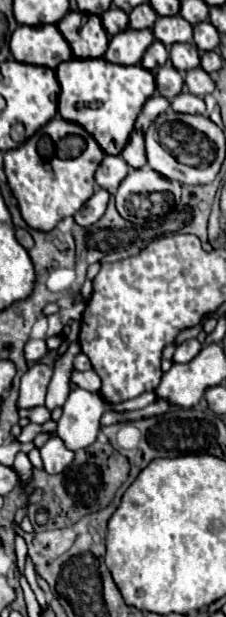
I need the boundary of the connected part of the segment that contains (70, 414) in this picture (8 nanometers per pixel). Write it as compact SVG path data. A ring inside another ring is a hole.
M74 387L62 407L64 413L58 421L56 435L72 451L86 449L100 435L100 417L106 409L108 407L100 395Z

